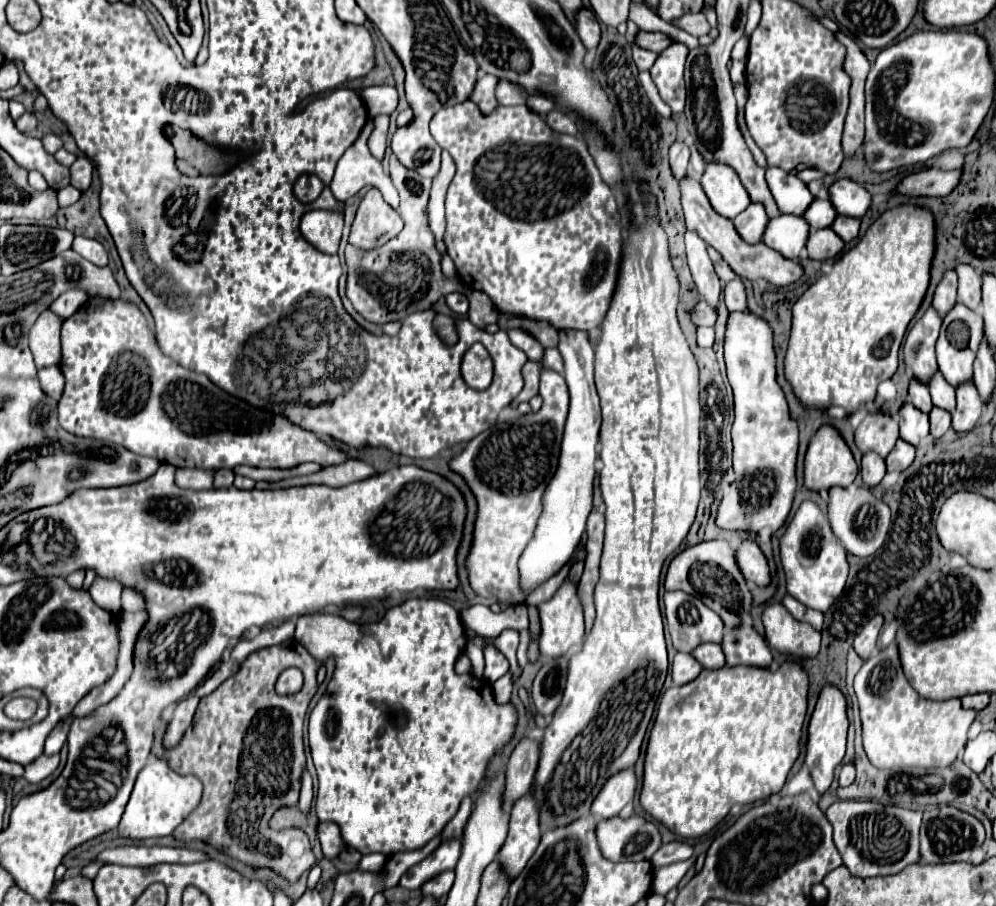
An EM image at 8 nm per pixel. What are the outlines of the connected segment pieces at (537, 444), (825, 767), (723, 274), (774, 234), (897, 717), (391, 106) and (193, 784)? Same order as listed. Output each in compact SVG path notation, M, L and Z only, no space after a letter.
M543 368L539 394L543 398L539 412L491 426L469 440L463 452L449 460L449 468L463 476L477 502L473 542L465 560L469 582L477 595L483 598L495 596L499 602L521 604L526 601L524 594L519 592L517 560L533 538L541 514L543 488L559 462L563 426L569 410L565 378Z
M825 684L819 694L811 722L809 722L809 740L807 740L807 756L805 756L805 766L811 770L811 778L819 794L829 790L833 776L835 776L835 768L841 764L845 756L847 730L849 730L847 700L835 684Z
M709 246L709 256L711 256L711 260L713 260L715 272L717 272L717 276L719 276L719 280L721 280L721 282L729 282L729 280L737 278L737 274L735 274L735 272L731 270L731 266L723 260L723 256L719 256L719 252L717 252L717 250L713 250L711 246Z
M783 214L779 218L769 220L765 234L763 234L763 244L777 250L789 260L797 260L801 250L805 248L809 230L811 228L803 218Z
M895 642L863 662L855 676L855 696L863 722L863 746L875 768L949 766L965 748L967 730L977 714L975 710L965 710L959 698L943 702L921 698L903 674Z
M371 86L363 90L363 104L369 116L391 114L397 108L397 90L393 86Z
M149 758L147 766L139 772L131 800L119 822L119 836L131 840L145 840L157 836L169 836L199 804L203 796L203 784L195 776L181 776L173 772L163 760Z

